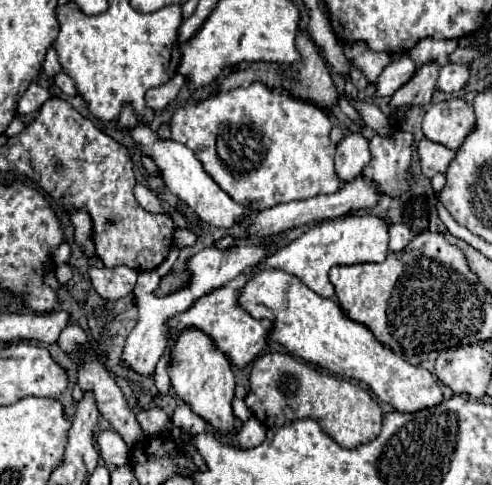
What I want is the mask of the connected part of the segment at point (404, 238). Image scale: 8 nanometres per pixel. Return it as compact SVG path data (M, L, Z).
M396 223L390 227L390 251L394 253L402 251L410 243L410 239L412 239L412 231L406 225Z

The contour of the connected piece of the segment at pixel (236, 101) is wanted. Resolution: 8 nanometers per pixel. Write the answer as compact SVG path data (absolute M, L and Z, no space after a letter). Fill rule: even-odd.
M254 81L250 87L232 89L214 95L196 105L178 107L168 121L172 131L170 139L186 145L194 151L204 171L236 201L254 207L256 211L270 209L280 203L296 199L310 199L314 195L336 193L344 187L344 181L334 171L336 145L330 141L332 123L324 109L292 97L286 89L272 89L262 81Z

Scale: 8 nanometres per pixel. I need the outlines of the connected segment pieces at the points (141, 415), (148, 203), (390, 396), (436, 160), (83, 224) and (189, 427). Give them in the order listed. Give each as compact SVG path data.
M142 407L136 413L136 421L140 423L146 435L160 435L162 431L166 431L168 415L164 413L162 407Z
M136 185L136 187L134 187L134 197L136 197L138 205L144 207L146 211L150 211L150 213L164 213L160 201L156 199L156 195L154 195L150 189L146 189L146 187L142 187L142 185Z
M280 269L252 273L238 295L238 307L254 319L268 319L272 323L268 337L284 345L288 353L336 375L364 381L380 401L392 405L396 411L414 413L442 401L442 389L430 371L406 363L390 347L378 343L370 329L346 319L334 299L316 295L290 273Z
M422 139L418 143L418 157L420 157L420 167L422 167L422 173L426 177L434 177L436 173L446 173L448 165L454 161L456 157L456 151L448 149L448 147L442 147L440 143L434 143L434 141L428 141L428 139Z
M74 209L72 215L72 225L76 229L76 243L82 247L82 251L92 257L94 255L94 243L90 241L90 229L92 229L92 221L90 221L90 215L88 211L84 209Z
M180 403L180 405L176 407L176 411L174 411L174 415L172 415L172 423L174 423L176 427L188 431L188 433L194 433L194 435L206 431L206 427L208 427L208 423L206 423L202 417L198 417L198 415L190 409L188 403Z

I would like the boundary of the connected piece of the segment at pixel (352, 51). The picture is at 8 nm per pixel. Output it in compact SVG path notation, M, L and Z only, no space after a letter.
M348 43L344 47L344 55L346 59L356 65L358 69L362 69L362 73L366 75L366 79L370 83L374 83L380 75L380 71L386 67L386 63L390 61L388 53L378 53L372 51L366 43Z

